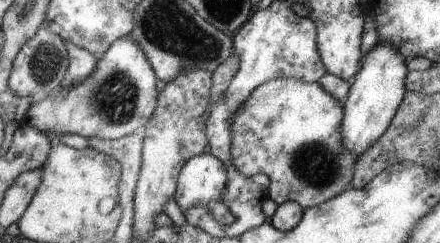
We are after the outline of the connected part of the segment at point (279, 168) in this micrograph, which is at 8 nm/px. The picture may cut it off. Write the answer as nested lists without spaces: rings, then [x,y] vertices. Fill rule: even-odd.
[[[295,77],[267,81],[253,91],[233,120],[231,164],[245,177],[262,174],[271,178],[273,186],[268,188],[268,199],[278,206],[287,201],[297,203],[303,210],[322,205],[340,196],[351,184],[355,173],[357,158],[345,151],[343,122],[343,103],[339,98],[332,97],[318,82],[299,81]]]

